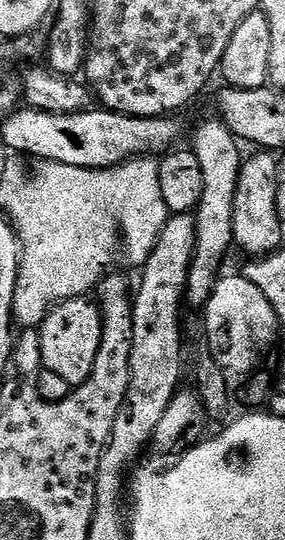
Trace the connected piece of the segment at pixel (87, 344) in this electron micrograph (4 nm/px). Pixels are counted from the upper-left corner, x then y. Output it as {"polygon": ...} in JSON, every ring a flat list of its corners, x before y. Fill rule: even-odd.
{"polygon":[[92,299,65,300,49,311,49,316,39,325,42,338,42,362,44,371,54,372,71,386,85,384,97,369,101,353,101,339,105,329,102,309,92,304]]}

